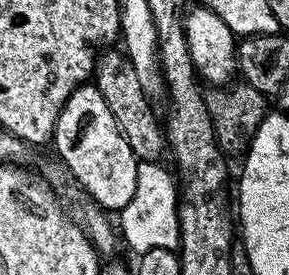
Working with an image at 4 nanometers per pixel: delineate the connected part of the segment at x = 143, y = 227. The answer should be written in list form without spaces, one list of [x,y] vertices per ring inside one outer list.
[[[139,161],[134,196],[119,212],[118,229],[124,243],[142,254],[150,249],[177,250],[181,244],[178,219],[178,196],[180,194],[175,176],[158,161]]]

